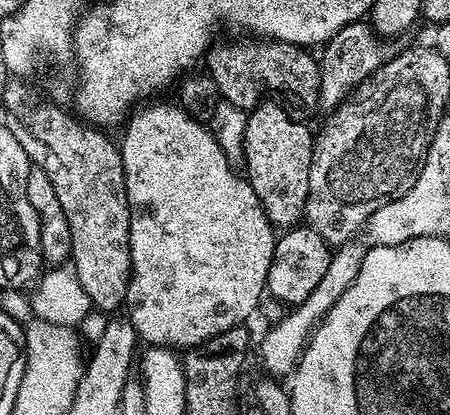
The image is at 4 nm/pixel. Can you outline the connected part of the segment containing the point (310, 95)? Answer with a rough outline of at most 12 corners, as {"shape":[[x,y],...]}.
{"shape":[[269,39],[215,44],[221,100],[318,109],[320,61]]}

